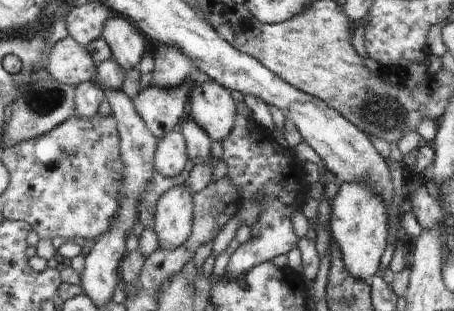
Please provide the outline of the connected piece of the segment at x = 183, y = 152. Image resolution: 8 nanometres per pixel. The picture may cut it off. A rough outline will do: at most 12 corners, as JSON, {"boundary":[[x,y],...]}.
{"boundary":[[172,130],[158,138],[154,168],[176,177],[184,169],[183,134]]}

